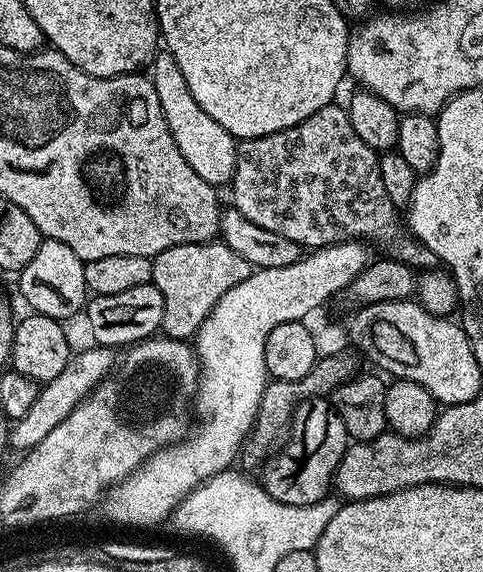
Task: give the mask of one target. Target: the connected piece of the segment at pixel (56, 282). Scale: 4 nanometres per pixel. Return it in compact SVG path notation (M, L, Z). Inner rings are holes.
M44 238L38 252L34 252L34 260L26 264L19 271L20 294L24 297L27 309L34 314L50 316L61 320L69 320L76 313L85 309L90 298L90 291L86 284L84 261L76 255L62 240Z

